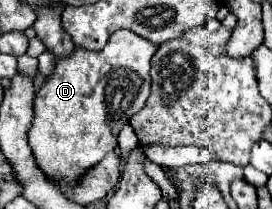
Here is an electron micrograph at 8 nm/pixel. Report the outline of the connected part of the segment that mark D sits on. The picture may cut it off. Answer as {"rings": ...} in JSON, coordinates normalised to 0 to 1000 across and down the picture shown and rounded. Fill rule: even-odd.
{"rings":[[[430,144],[371,249],[335,249],[283,220],[254,268],[217,268],[202,287],[195,354],[165,373],[158,411],[129,450],[129,565],[107,632],[107,699],[136,766],[136,794],[173,842],[232,842],[254,871],[276,871],[320,804],[379,766],[386,737],[415,727],[430,699],[438,622],[504,545],[548,459],[548,297],[577,220],[540,182],[489,163],[482,144]]]}

